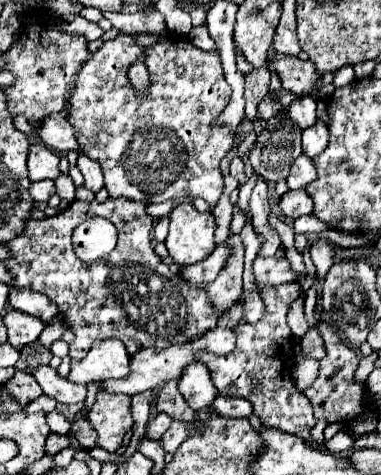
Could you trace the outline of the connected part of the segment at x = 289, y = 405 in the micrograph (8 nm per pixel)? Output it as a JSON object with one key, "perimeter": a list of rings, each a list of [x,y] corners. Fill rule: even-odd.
{"perimeter":[[[280,284],[260,290],[260,298],[264,302],[264,316],[256,324],[240,322],[236,324],[236,350],[226,356],[218,354],[200,354],[200,360],[212,370],[214,384],[222,396],[240,396],[246,398],[254,414],[262,420],[264,426],[284,430],[286,434],[296,434],[310,442],[310,430],[316,424],[312,414],[312,404],[308,398],[296,388],[292,378],[292,332],[286,324],[286,314],[290,310],[292,300],[300,296],[300,284]]]}

